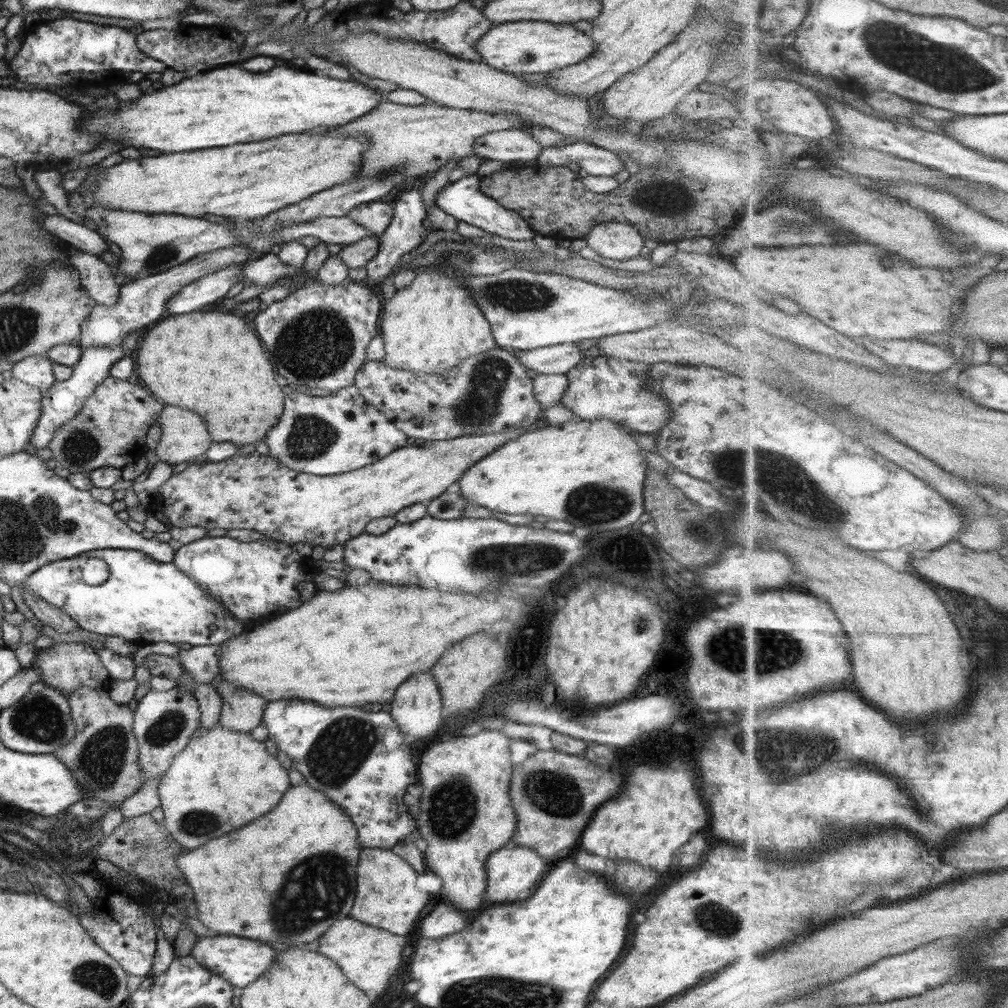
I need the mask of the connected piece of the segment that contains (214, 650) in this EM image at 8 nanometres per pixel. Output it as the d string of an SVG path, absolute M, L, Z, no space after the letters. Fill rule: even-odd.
M192 646L189 650L180 649L179 651L180 656L178 656L178 659L177 656L174 658L182 668L192 675L194 683L215 680L216 674L220 672L218 662L222 657L222 646Z

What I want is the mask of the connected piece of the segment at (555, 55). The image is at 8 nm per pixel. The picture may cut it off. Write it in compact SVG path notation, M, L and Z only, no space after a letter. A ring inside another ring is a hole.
M525 20L492 26L475 45L482 61L491 68L514 75L552 73L575 66L591 58L598 49L595 41L566 23L554 24L546 21Z

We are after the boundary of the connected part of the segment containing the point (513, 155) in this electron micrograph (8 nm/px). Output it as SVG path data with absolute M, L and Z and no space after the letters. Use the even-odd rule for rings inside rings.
M525 128L488 132L474 140L474 155L507 163L534 160L542 148Z

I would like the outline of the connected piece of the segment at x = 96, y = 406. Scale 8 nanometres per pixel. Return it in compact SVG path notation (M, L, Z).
M108 375L90 397L86 397L82 409L76 417L60 425L52 437L48 448L52 451L52 459L57 464L74 472L89 472L102 467L114 467L122 469L128 462L136 462L138 458L148 452L146 446L147 430L158 420L160 411L165 404L160 402L142 384L132 384L127 380L120 380Z

